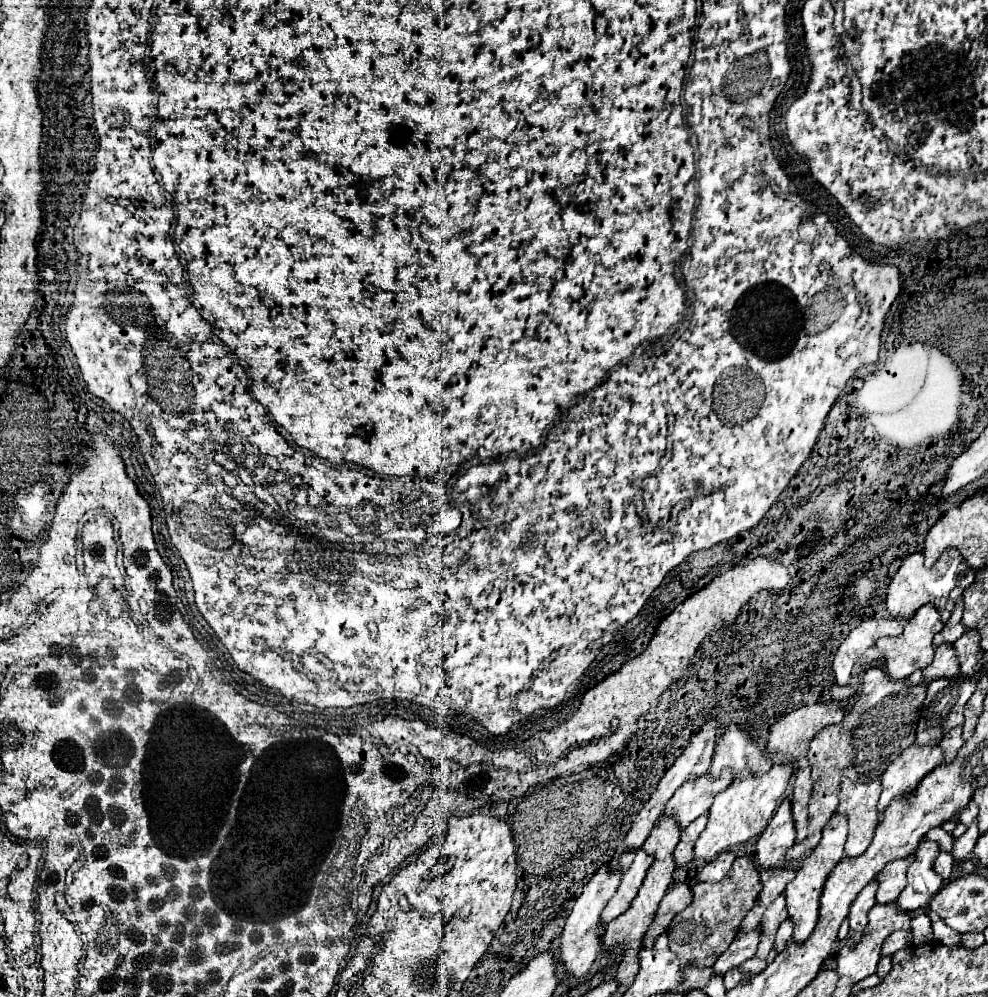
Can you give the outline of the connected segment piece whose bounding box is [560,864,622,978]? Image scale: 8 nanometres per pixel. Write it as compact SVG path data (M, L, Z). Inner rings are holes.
M604 864L598 868L598 872L590 878L590 882L584 886L580 898L576 900L574 904L574 910L570 912L568 920L566 920L566 926L564 926L564 932L560 936L562 940L562 946L560 946L560 958L562 958L562 964L566 966L566 972L572 976L572 978L582 978L590 966L594 964L598 952L600 952L600 940L602 940L602 934L604 934L604 928L602 928L602 910L604 906L608 904L608 900L614 896L618 884L622 880L622 872L610 876L610 864Z

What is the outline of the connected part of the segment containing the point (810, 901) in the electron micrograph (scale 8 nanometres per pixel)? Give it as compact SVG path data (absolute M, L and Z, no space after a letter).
M834 814L824 826L824 834L822 834L820 844L812 850L810 856L806 856L806 860L802 862L802 868L798 870L796 878L786 886L786 908L788 908L790 920L794 922L794 940L796 942L804 942L816 926L818 908L820 908L820 894L822 894L822 888L824 888L824 882L826 882L830 870L844 858L846 834L848 834L846 816Z

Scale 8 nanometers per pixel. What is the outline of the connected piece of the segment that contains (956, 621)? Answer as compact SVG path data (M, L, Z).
M958 600L958 602L956 602L956 608L954 608L950 620L944 624L942 632L938 632L938 634L934 636L934 646L940 646L940 644L944 644L944 642L954 644L954 642L966 632L964 624L962 624L962 612L964 612L964 602Z

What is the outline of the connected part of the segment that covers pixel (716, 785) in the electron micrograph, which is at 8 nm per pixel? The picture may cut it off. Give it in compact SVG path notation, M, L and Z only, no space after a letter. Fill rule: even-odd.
M726 768L726 772L722 772L722 776L714 778L710 774L704 774L700 778L694 778L686 784L680 786L680 790L676 792L676 796L666 804L664 816L674 816L680 826L688 826L692 820L696 820L698 816L702 816L704 812L710 810L710 804L714 802L714 796L722 790L726 790L732 784L734 776L732 772Z

